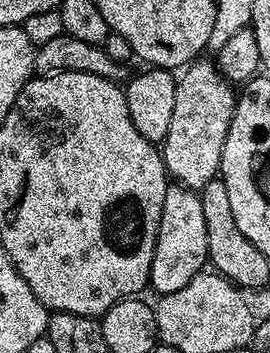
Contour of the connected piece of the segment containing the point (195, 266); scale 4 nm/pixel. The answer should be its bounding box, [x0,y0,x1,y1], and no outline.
[150,182,208,294]

